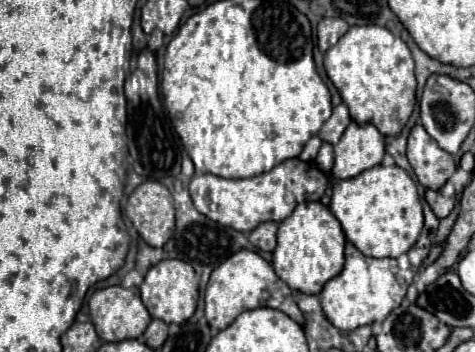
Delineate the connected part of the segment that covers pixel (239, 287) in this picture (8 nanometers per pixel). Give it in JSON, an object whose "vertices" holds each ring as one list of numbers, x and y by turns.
{"vertices":[[240,250,238,254,232,254,226,262,222,262,222,266,214,270,214,274,210,274,210,282,206,286,206,320,214,332,220,332,230,326,242,312,260,306,276,308,294,318,298,324,304,322,302,312,292,298,292,290,276,276,274,268,260,254]]}

